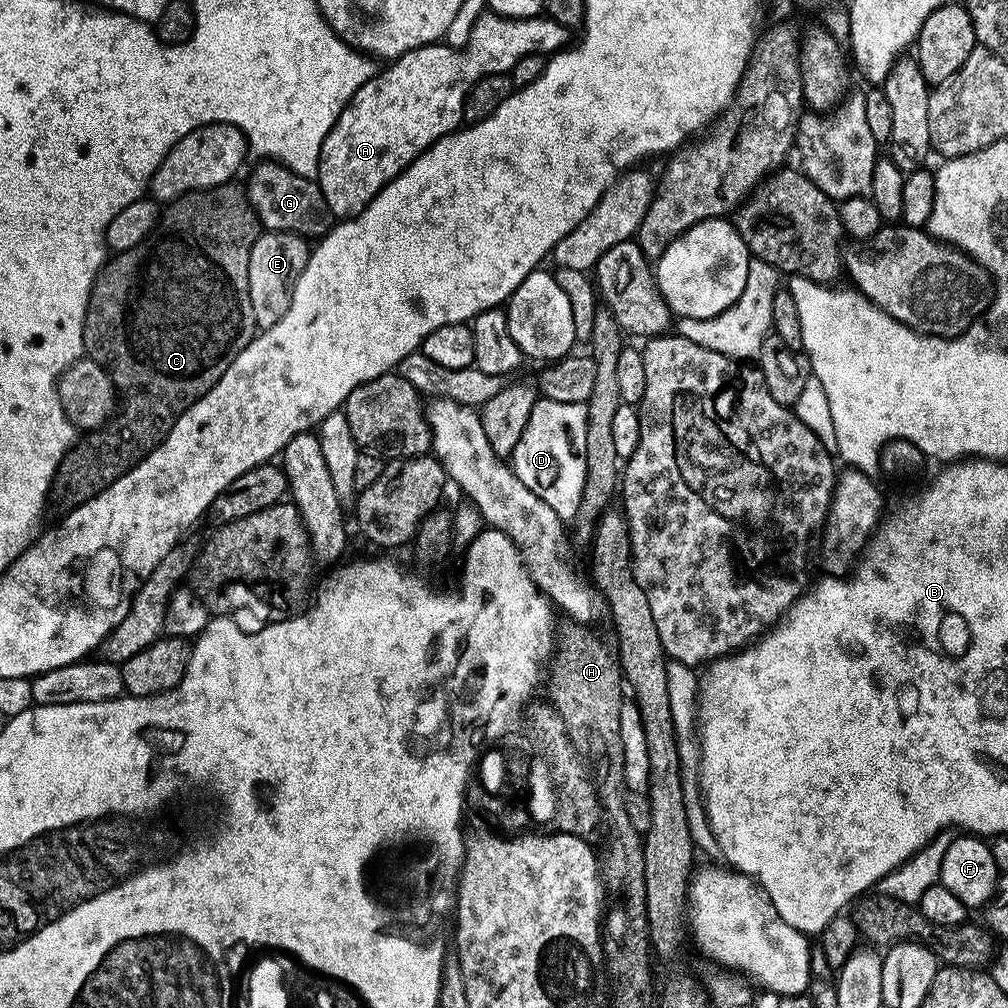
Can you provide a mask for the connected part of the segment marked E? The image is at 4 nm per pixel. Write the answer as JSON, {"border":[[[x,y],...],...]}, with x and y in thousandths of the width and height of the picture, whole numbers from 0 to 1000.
{"border":[[[263,229],[248,252],[248,296],[250,315],[259,326],[270,325],[288,308],[290,289],[306,263],[308,242],[303,235]]]}

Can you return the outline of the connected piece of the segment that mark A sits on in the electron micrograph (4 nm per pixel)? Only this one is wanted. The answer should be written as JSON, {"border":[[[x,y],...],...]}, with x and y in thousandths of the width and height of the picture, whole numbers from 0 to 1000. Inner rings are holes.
{"border":[[[480,14],[469,26],[468,33],[464,36],[464,45],[457,52],[440,48],[439,43],[435,43],[404,52],[396,60],[386,63],[382,71],[380,68],[372,79],[355,89],[355,93],[345,102],[319,145],[315,182],[330,215],[357,214],[365,207],[367,199],[392,175],[403,170],[420,151],[430,147],[439,135],[447,135],[453,130],[461,122],[460,102],[463,101],[468,86],[479,75],[492,75],[495,71],[504,73],[518,58],[533,54],[551,54],[563,49],[565,44],[563,36],[564,29],[547,18],[505,20],[503,16],[495,14]]]}

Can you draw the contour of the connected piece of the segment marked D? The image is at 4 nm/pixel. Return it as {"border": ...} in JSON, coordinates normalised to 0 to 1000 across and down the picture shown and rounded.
{"border":[[[536,395],[526,411],[526,423],[522,423],[522,431],[518,431],[518,438],[512,443],[510,467],[513,474],[522,478],[522,482],[557,514],[570,513],[579,493],[583,473],[583,456],[579,452],[582,426],[580,402],[555,401]]]}

